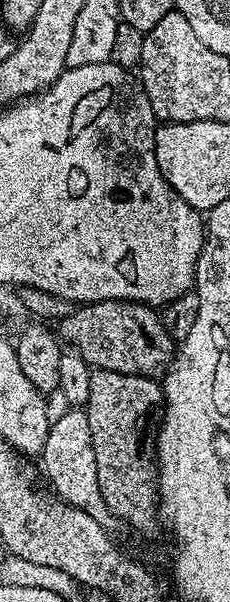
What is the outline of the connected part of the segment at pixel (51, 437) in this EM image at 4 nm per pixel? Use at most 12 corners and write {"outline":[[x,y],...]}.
{"outline":[[84,410],[50,422],[39,461],[62,502],[102,502]]}

